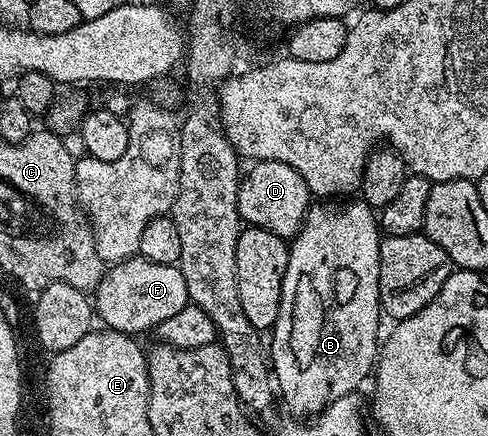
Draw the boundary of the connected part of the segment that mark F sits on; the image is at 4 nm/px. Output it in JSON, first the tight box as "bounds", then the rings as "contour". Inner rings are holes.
{"bounds":[95,255,190,333],"contour":[[[135,255],[112,265],[102,275],[95,289],[95,312],[106,329],[114,332],[152,333],[160,324],[167,322],[183,306],[190,303],[187,294],[187,278],[183,278],[177,264],[160,264]]]}

